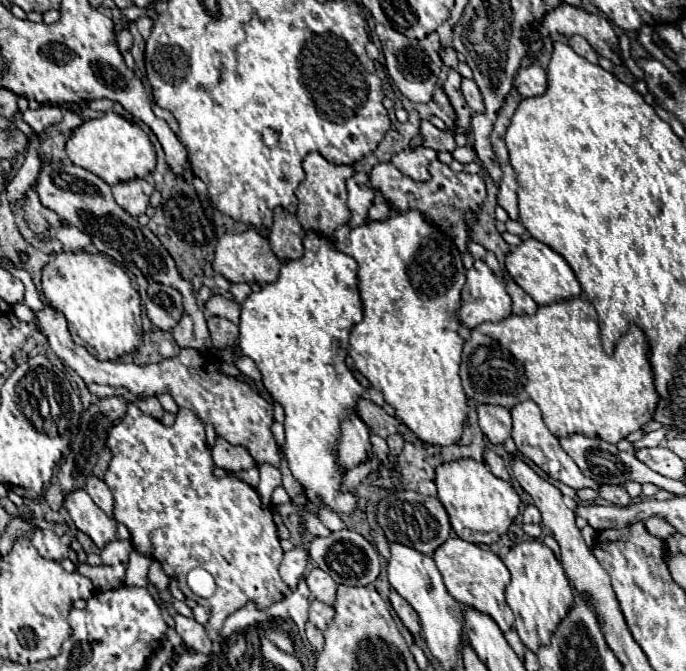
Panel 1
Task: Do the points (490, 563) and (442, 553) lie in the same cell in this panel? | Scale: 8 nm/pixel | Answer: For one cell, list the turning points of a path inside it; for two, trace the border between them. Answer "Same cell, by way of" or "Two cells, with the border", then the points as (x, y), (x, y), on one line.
Same cell, by way of (449, 566)

